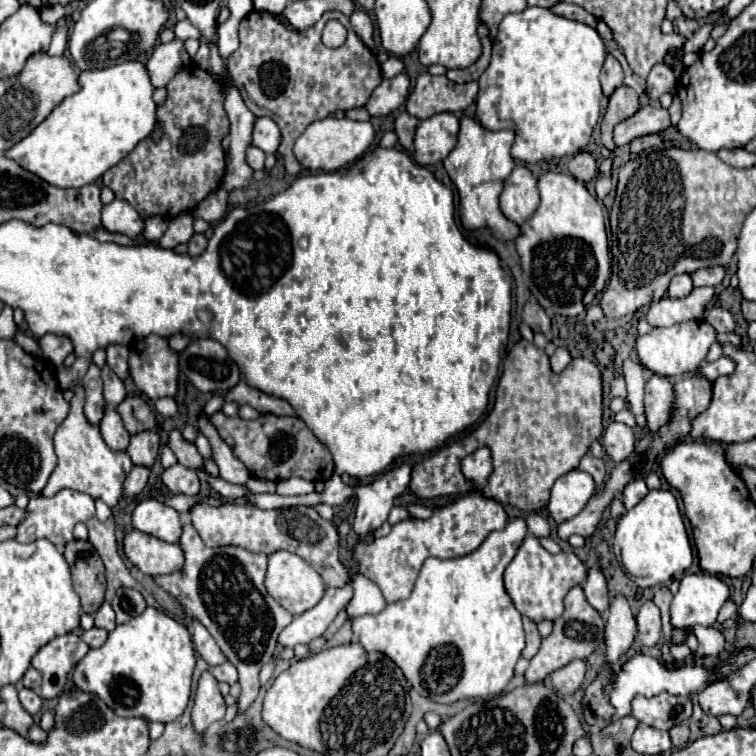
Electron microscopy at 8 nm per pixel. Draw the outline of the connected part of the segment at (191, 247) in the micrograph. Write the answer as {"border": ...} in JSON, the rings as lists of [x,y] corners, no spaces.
{"border":[[[194,234],[192,240],[188,242],[188,256],[200,256],[200,252],[204,252],[206,248],[206,238],[202,234]]]}

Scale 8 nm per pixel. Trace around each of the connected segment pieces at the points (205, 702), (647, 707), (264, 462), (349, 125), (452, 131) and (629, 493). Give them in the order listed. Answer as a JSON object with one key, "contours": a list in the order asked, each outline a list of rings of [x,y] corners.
{"contours":[[[[202,672],[198,680],[198,690],[194,696],[194,706],[192,706],[192,722],[198,734],[206,732],[206,728],[212,722],[218,722],[224,718],[226,704],[224,698],[218,690],[218,682],[210,672]]],[[[658,694],[654,698],[634,698],[632,716],[658,730],[670,730],[672,726],[686,722],[692,714],[692,702],[688,696]]],[[[216,412],[210,416],[210,422],[216,426],[220,438],[232,448],[234,456],[244,462],[254,478],[264,480],[286,480],[292,476],[304,480],[328,480],[334,474],[334,462],[328,448],[308,430],[300,418],[262,414],[256,420],[244,420],[240,416],[226,416]]],[[[324,118],[312,122],[294,144],[296,160],[310,172],[334,172],[360,158],[374,142],[374,128],[370,122],[350,118]]],[[[440,112],[422,120],[414,136],[414,160],[420,166],[432,166],[448,156],[458,138],[458,116],[452,112]]],[[[632,480],[632,482],[624,488],[624,498],[622,498],[626,510],[634,508],[646,494],[648,494],[648,488],[646,488],[644,480]]]]}

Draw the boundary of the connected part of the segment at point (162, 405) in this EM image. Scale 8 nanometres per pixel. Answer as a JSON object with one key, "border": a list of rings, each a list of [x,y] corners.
{"border":[[[158,398],[158,400],[154,402],[154,408],[156,408],[156,412],[158,412],[160,416],[164,416],[164,418],[170,418],[170,416],[174,416],[174,414],[178,412],[178,404],[176,404],[174,398]]]}

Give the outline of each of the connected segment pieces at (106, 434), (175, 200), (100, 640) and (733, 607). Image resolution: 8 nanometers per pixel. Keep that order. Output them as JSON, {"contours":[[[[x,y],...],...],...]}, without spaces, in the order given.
{"contours":[[[[106,406],[104,408],[104,416],[100,420],[100,432],[104,442],[112,448],[112,450],[126,450],[128,442],[130,442],[130,434],[126,432],[120,414],[112,408]]],[[[196,64],[180,70],[170,84],[166,86],[166,100],[158,104],[156,108],[156,120],[162,124],[162,138],[154,142],[152,136],[140,140],[136,148],[116,166],[112,166],[104,176],[104,186],[108,186],[116,198],[128,200],[142,218],[148,216],[162,216],[164,220],[172,220],[174,216],[182,212],[190,212],[200,200],[204,200],[210,192],[214,192],[220,186],[220,180],[224,176],[224,166],[226,166],[226,156],[222,150],[222,138],[230,130],[228,116],[224,112],[224,88],[208,76],[202,68]]],[[[90,628],[82,634],[82,640],[90,646],[90,648],[100,648],[108,638],[108,632],[102,628]]],[[[728,600],[719,611],[717,622],[722,624],[727,619],[737,615],[739,606],[731,600]]]]}

